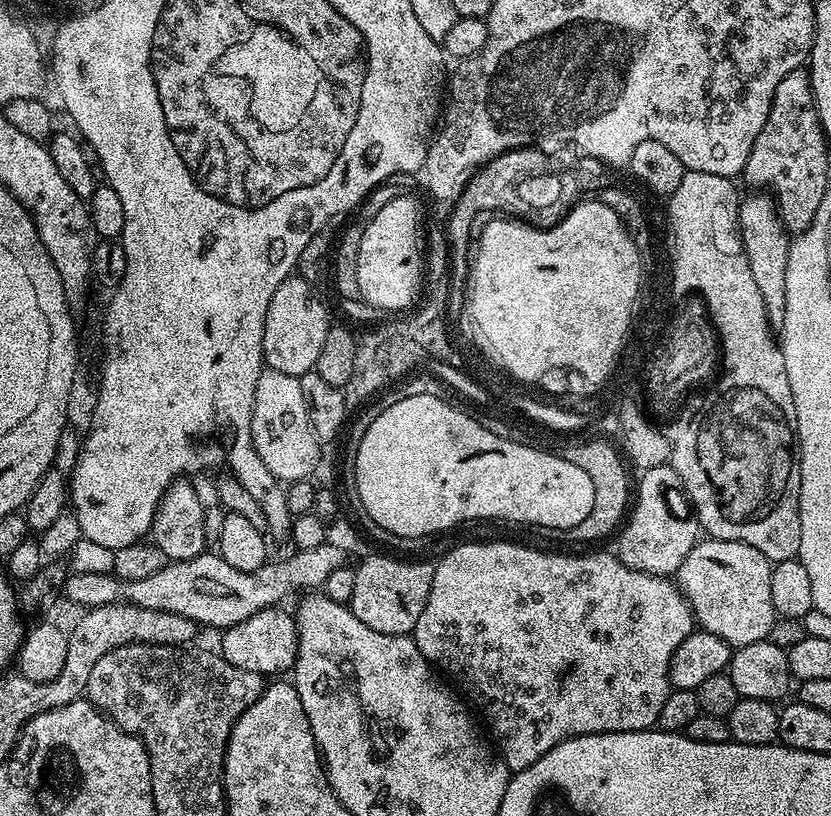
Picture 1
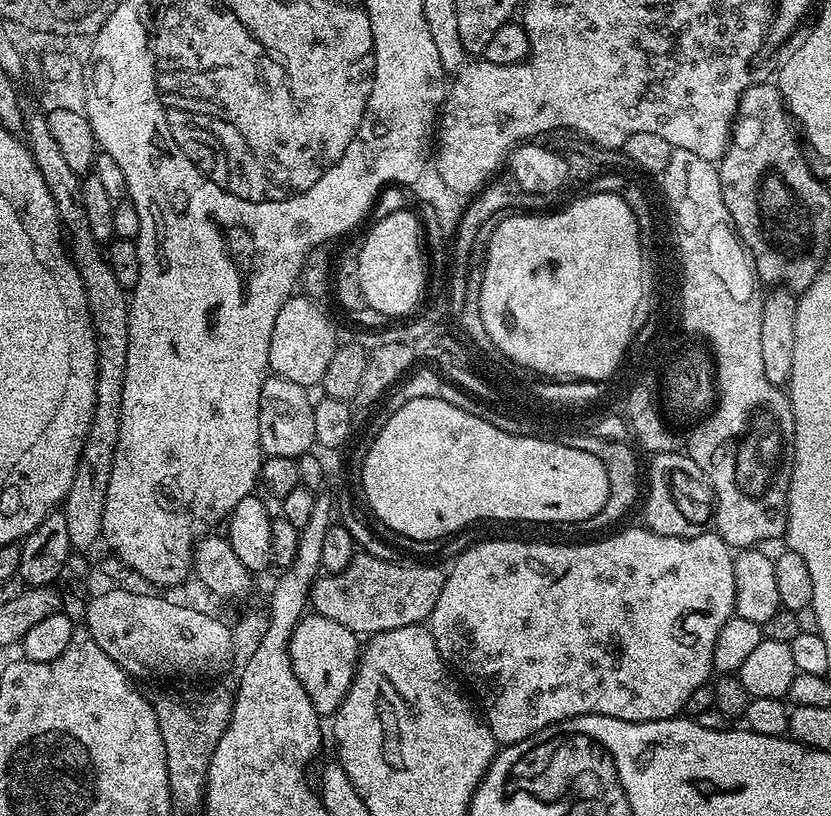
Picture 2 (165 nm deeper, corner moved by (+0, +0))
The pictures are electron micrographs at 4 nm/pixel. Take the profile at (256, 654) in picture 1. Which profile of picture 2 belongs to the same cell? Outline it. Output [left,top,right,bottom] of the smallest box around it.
[288,614,362,718]

